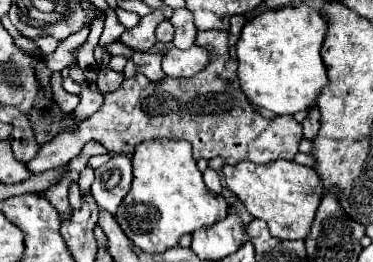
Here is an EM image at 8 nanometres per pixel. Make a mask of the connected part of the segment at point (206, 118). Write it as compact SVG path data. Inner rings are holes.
M207 30L197 32L196 44L213 50L213 62L193 78L163 78L151 82L143 74L125 78L113 92L103 94L105 102L77 128L59 132L53 142L41 146L37 156L29 162L35 174L65 166L73 160L89 140L101 142L117 154L133 154L135 146L145 140L187 140L193 146L193 158L211 160L221 156L227 164L249 160L253 164L267 164L271 160L293 160L303 138L303 126L293 116L277 116L267 120L259 116L237 78L237 60L227 52L227 32Z

